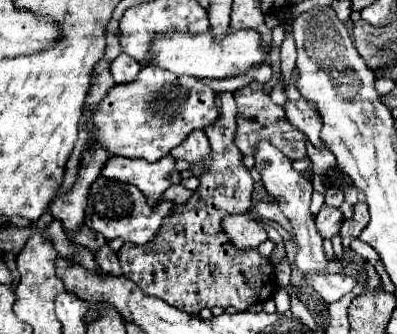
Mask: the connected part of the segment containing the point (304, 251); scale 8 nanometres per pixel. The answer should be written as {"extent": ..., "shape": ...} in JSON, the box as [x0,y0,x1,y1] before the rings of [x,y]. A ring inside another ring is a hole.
{"extent":[253,140,329,276],"shape":[[[265,140],[257,144],[253,158],[255,158],[255,170],[263,178],[265,190],[279,204],[281,212],[285,214],[285,218],[293,226],[293,234],[295,234],[293,238],[295,238],[295,246],[297,246],[297,252],[295,252],[295,268],[301,274],[305,274],[305,276],[307,274],[321,274],[321,272],[325,272],[327,266],[329,266],[329,260],[327,260],[327,256],[323,252],[323,238],[317,232],[315,218],[313,218],[313,214],[309,210],[311,194],[313,194],[311,182],[305,180],[297,170],[293,170],[293,162],[283,152],[279,152],[279,148],[275,148],[273,144],[269,144]]]}

